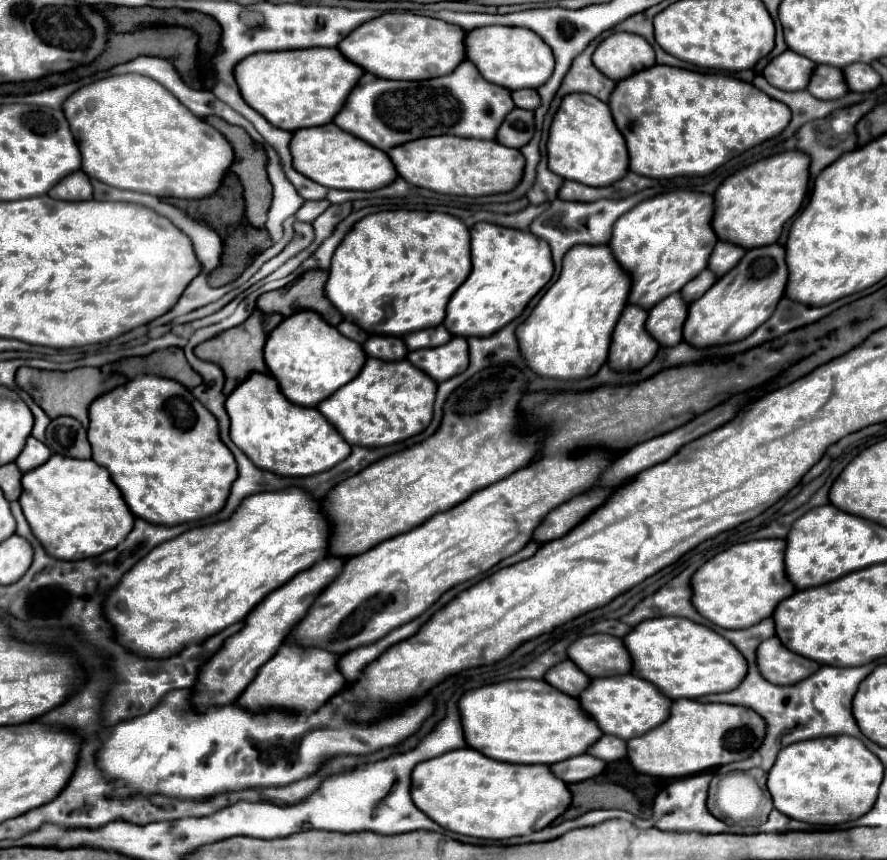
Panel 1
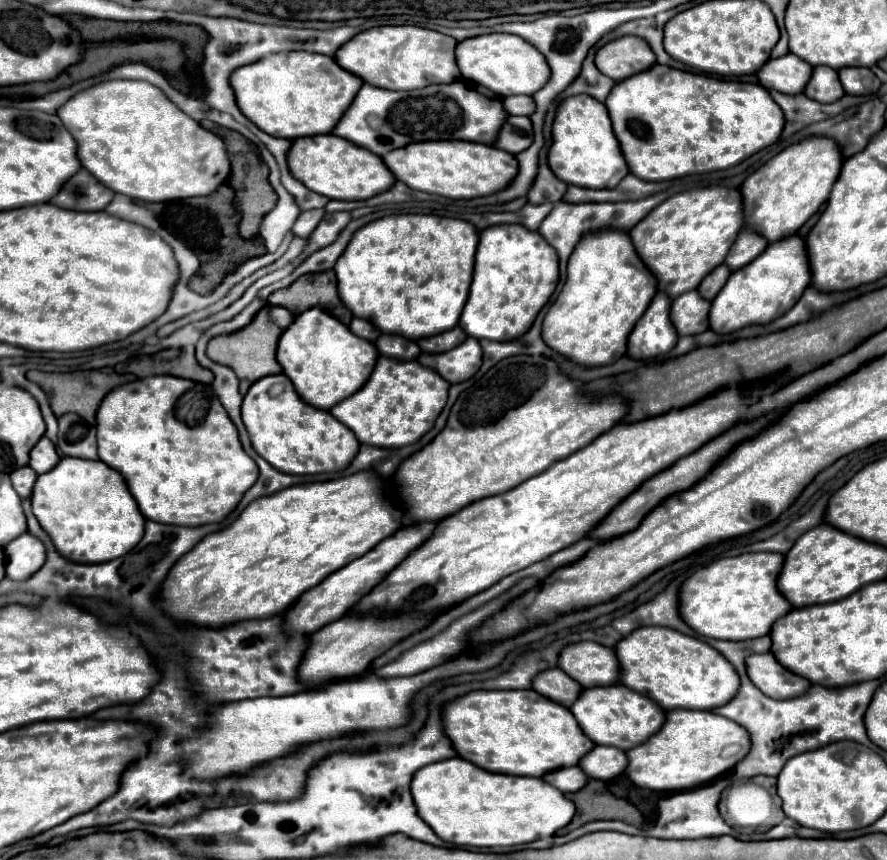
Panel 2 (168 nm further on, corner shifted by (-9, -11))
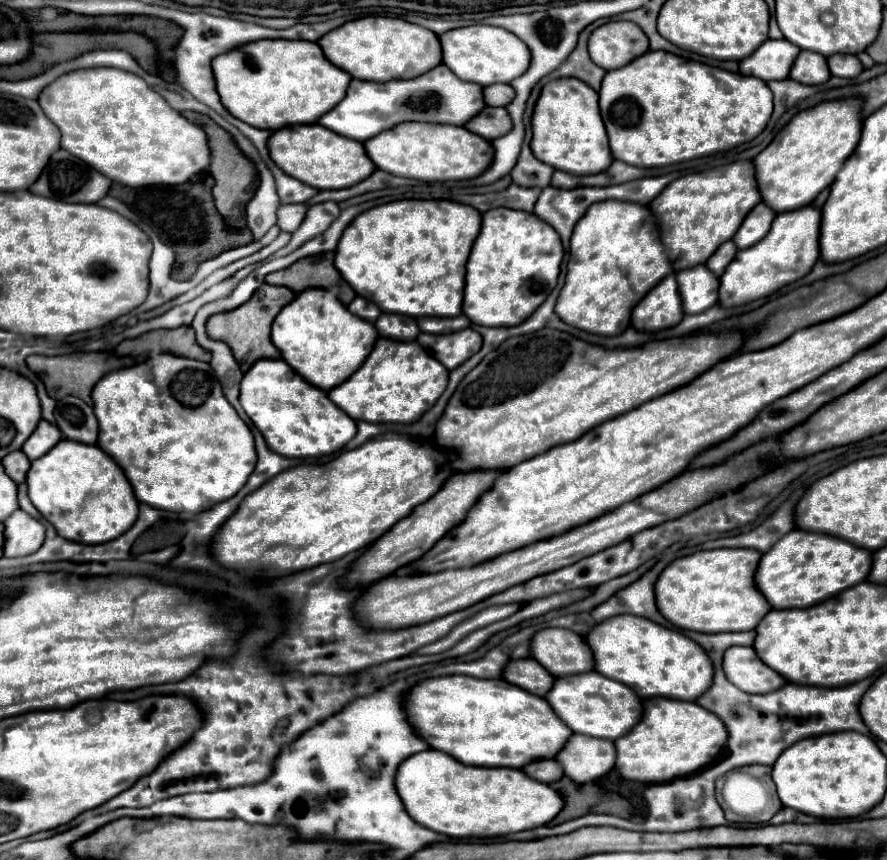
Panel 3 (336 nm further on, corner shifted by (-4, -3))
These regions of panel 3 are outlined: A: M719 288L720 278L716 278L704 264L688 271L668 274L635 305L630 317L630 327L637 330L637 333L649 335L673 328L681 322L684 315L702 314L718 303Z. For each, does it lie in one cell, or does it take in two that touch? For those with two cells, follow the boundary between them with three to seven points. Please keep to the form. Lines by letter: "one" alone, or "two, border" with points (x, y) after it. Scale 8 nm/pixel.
A: two, border (675, 274), (677, 294), (684, 314)

